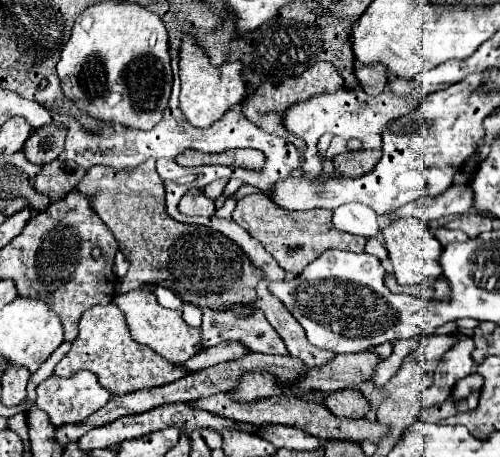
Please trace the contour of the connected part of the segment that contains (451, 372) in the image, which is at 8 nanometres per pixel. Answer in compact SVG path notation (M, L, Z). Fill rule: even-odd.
M461 331L451 333L451 337L455 337L455 345L439 361L439 365L435 369L433 385L423 391L425 407L447 401L455 381L459 381L461 377L471 375L475 371L475 361L471 357L473 347L475 347L473 339ZM447 389L449 389L449 393L447 393Z

